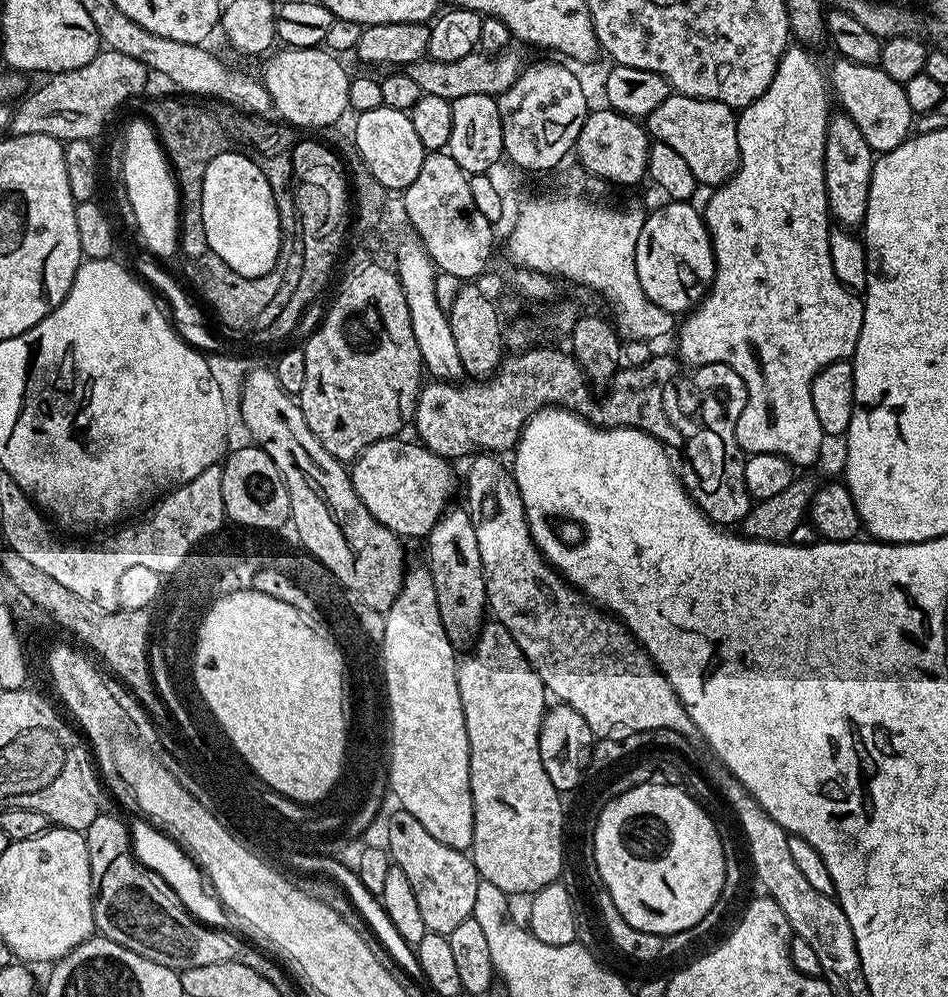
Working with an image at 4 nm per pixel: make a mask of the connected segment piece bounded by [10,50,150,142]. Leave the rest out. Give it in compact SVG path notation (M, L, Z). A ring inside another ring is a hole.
M101 50L86 66L66 70L47 77L41 88L27 93L12 111L11 135L46 134L56 140L95 141L104 123L115 114L131 96L136 96L148 84L150 70L130 54Z

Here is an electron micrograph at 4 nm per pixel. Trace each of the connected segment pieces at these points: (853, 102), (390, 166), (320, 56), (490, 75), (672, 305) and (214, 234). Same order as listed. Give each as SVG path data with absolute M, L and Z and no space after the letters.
M843 58L837 59L832 68L832 92L840 99L839 107L862 130L869 142L880 140L881 153L894 150L909 139L914 113L904 93L904 85L894 82L876 64L852 64Z
M378 107L359 113L356 119L356 149L362 154L362 162L382 182L382 186L389 190L403 190L410 187L426 157L426 149L418 134L414 130L414 122L408 112L394 110L393 108Z
M320 46L315 48L285 47L280 51L284 52L278 53L277 56L269 55L267 57L267 60L269 60L268 65L264 68L262 83L270 94L273 109L275 109L277 113L280 111L281 114L285 116L281 117L283 117L289 125L295 126L297 129L324 128L327 124L334 123L343 112L347 113L349 111L348 82L350 79L350 72L347 72L347 70L336 61L339 59L337 59L332 52Z
M477 50L466 54L466 58L458 58L458 62L438 62L437 60L422 59L407 65L406 73L414 82L418 82L423 94L434 94L438 98L454 101L466 94L486 94L499 97L505 92L526 67L526 59L520 52L505 50L495 54L485 54Z
M664 202L661 208L656 208L653 212L649 211L644 218L642 226L642 234L638 234L638 242L636 243L636 269L638 270L638 282L642 282L642 290L646 294L646 298L650 298L650 302L654 302L658 306L662 306L662 310L673 314L687 314L704 299L704 295L712 286L712 279L716 273L716 259L714 258L714 250L712 249L712 239L708 233L708 227L704 224L704 218L699 207L695 208L692 202Z
M243 151L219 152L206 166L204 180L200 183L200 223L206 230L206 242L210 242L210 250L214 250L214 254L218 254L218 258L222 258L230 270L246 278L258 278L277 267L276 259L280 256L279 211L281 209L266 174Z

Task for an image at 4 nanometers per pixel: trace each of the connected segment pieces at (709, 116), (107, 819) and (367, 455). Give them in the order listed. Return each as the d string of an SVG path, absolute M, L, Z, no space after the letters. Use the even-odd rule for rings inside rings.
M670 94L662 106L646 117L646 127L653 141L671 146L686 158L697 185L719 186L726 183L740 166L737 119L737 113L728 104Z
M101 814L84 833L90 850L92 909L96 932L108 940L150 958L167 968L183 970L194 966L214 966L214 962L237 959L242 947L239 935L224 928L208 927L184 908L171 891L136 858L130 828L116 816Z
M389 438L374 442L363 454L356 457L350 468L352 489L356 491L358 498L362 498L368 513L382 526L386 526L401 538L407 538L407 536L424 538L449 507L448 499L456 488L456 476L452 473L453 465L449 461L434 454L419 442L400 439Z

